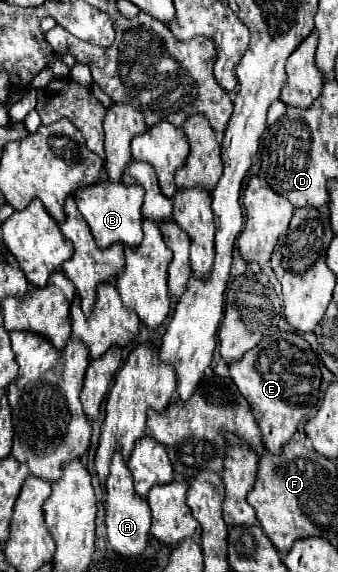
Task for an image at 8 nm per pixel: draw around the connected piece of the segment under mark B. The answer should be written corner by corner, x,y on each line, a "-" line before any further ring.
99,181
99,183
93,183
89,187
75,191
75,203
77,203
79,213
87,221
87,225
95,237
95,243
101,249
109,247
115,241
135,247
143,239
143,231
141,231
143,187
113,183
113,181

